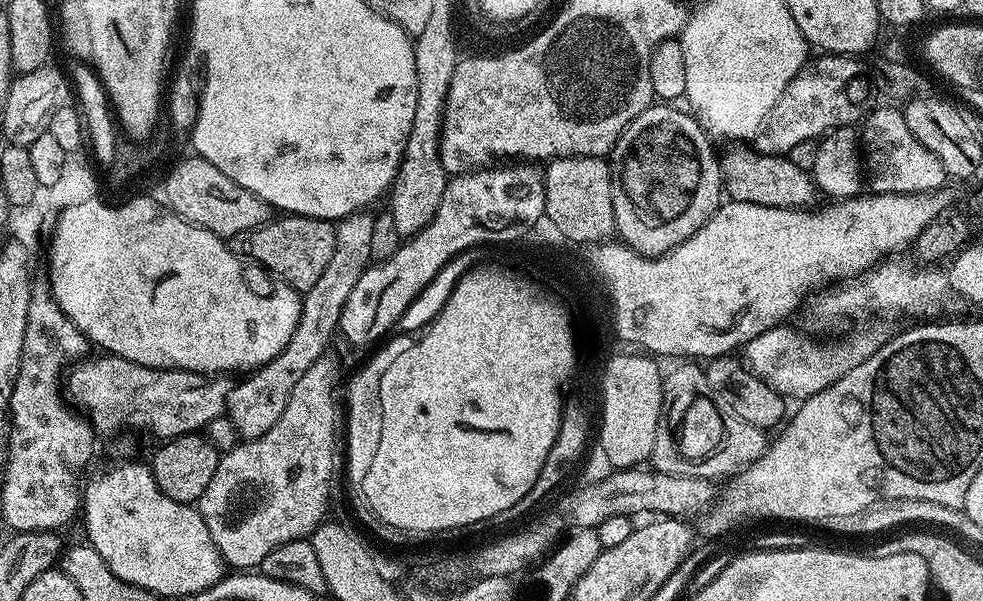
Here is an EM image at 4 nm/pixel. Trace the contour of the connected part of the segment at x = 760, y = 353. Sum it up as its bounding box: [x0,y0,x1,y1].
[742,322,890,402]

